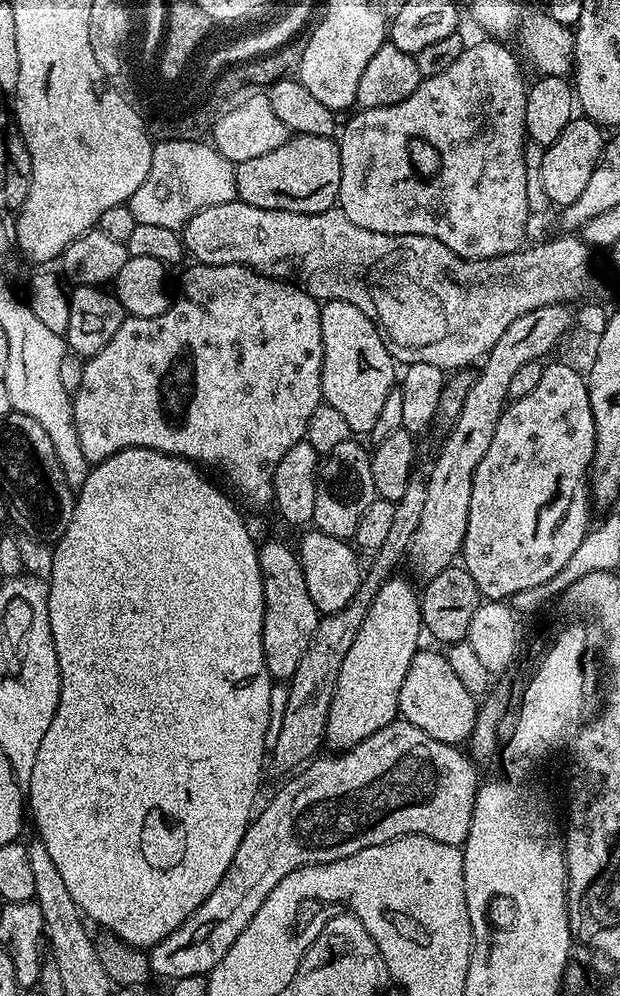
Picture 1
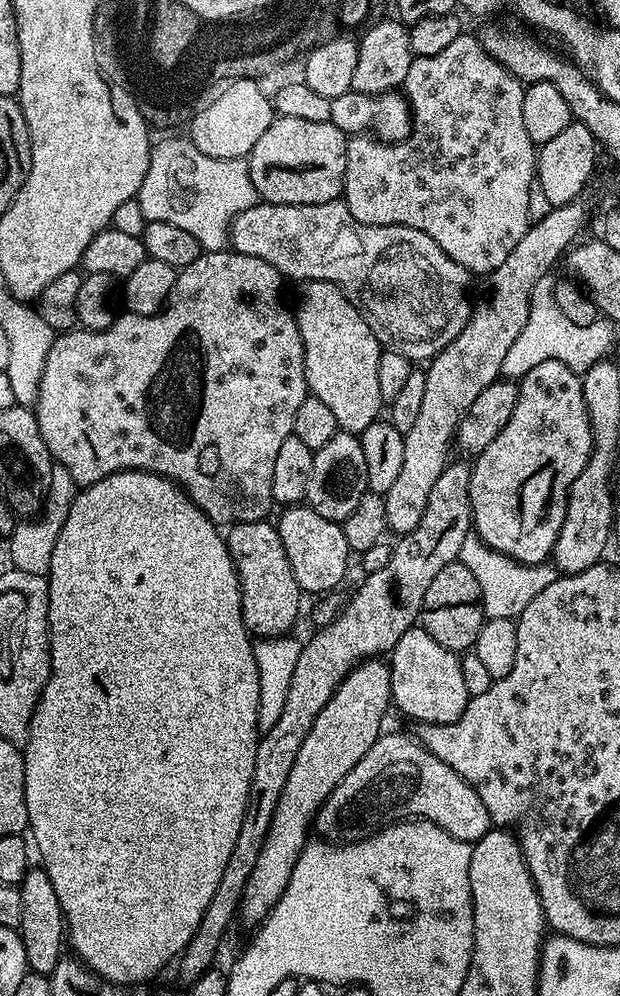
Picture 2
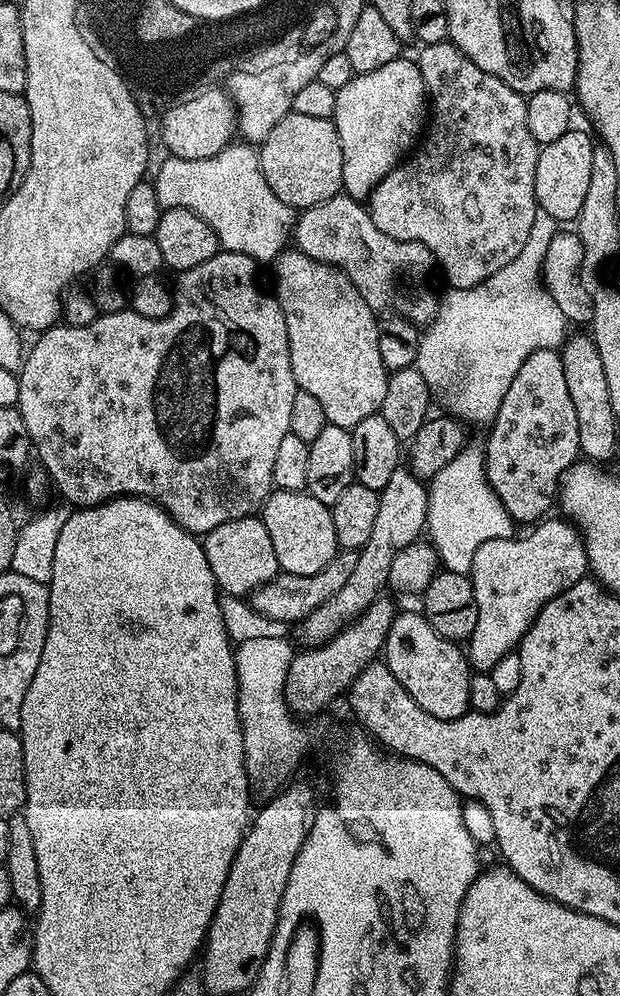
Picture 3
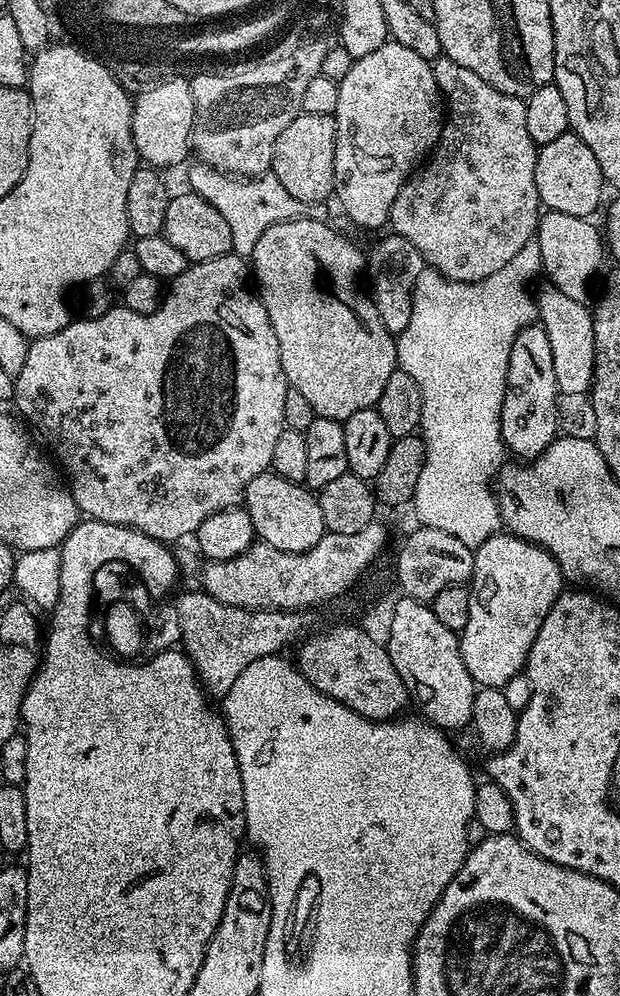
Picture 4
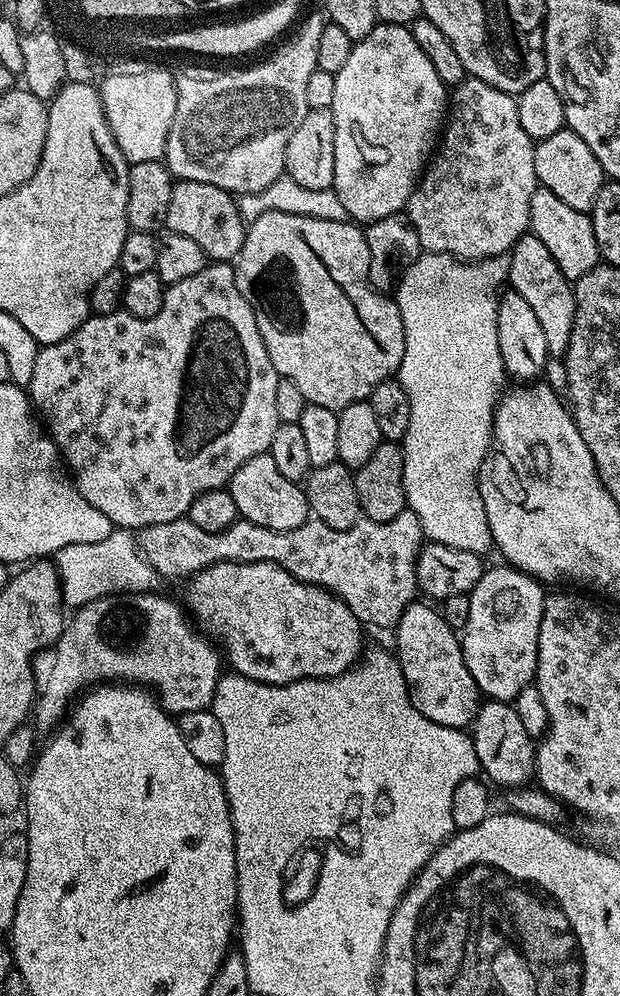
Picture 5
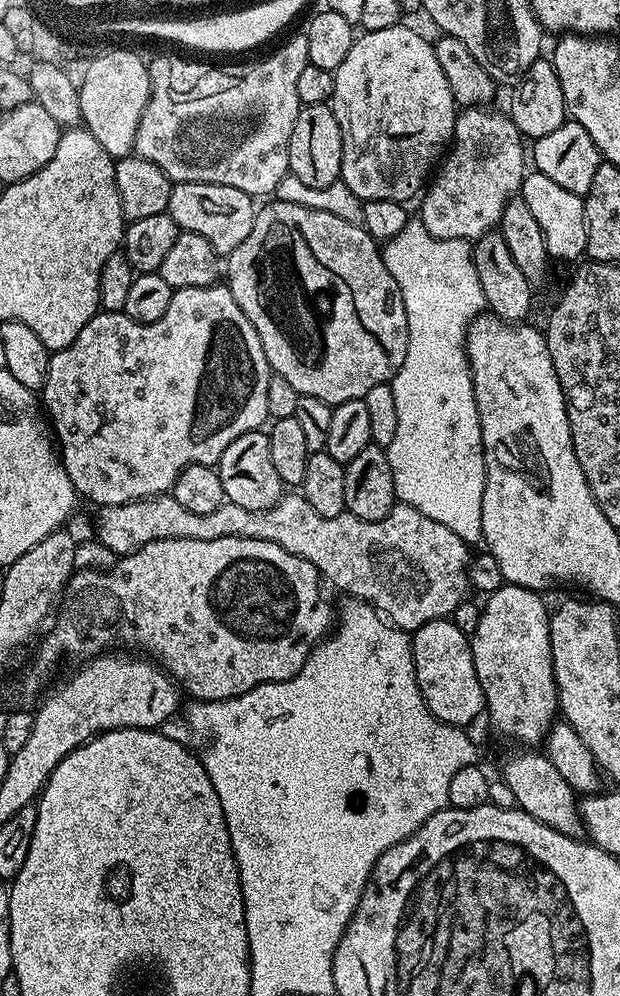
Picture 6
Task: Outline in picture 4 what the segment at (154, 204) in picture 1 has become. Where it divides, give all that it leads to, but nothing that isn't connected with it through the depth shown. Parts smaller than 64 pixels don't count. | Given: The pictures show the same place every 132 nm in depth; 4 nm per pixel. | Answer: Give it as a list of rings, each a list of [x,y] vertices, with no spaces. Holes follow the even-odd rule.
[[[196,162],[188,172],[187,187],[206,198],[221,212],[222,218],[226,218],[227,224],[230,225],[232,252],[245,258],[251,257],[252,248],[258,242],[258,238],[262,238],[262,234],[266,234],[266,230],[278,222],[302,218],[322,221],[329,219],[327,203],[298,202],[298,198],[289,194],[286,186],[282,186],[282,182],[278,182],[278,178],[271,174],[247,178],[232,176],[229,172],[220,172],[206,163]]]

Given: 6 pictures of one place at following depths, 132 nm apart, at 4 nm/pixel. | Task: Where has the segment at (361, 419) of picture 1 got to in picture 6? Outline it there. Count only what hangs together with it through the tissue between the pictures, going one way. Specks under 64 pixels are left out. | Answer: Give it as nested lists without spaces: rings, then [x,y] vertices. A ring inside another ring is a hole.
[[[273,199],[272,204],[261,207],[254,218],[254,226],[250,235],[242,241],[238,250],[227,253],[226,256],[226,287],[234,294],[234,302],[242,306],[242,314],[250,318],[250,326],[258,334],[258,342],[262,342],[262,350],[266,354],[266,362],[269,369],[275,375],[286,378],[290,386],[302,396],[310,398],[322,398],[322,402],[333,406],[351,400],[363,400],[374,386],[386,384],[396,375],[396,371],[402,366],[406,358],[406,346],[408,345],[408,323],[406,322],[406,310],[402,302],[402,294],[398,290],[398,282],[386,270],[381,245],[370,233],[357,222],[346,222],[338,214],[326,214],[326,210],[314,210],[306,206],[298,206],[294,202]]]

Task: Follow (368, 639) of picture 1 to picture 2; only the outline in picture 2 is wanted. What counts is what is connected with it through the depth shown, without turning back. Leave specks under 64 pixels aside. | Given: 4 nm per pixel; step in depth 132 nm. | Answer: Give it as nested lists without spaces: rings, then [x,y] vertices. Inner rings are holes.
[[[373,658],[356,667],[340,683],[338,690],[334,690],[330,702],[322,706],[322,714],[314,718],[314,726],[310,726],[310,734],[306,734],[302,750],[298,750],[298,758],[294,758],[290,778],[286,778],[282,798],[278,798],[278,806],[274,810],[274,822],[270,822],[270,834],[266,834],[262,854],[258,854],[258,862],[254,862],[254,870],[244,887],[238,913],[241,921],[244,919],[251,926],[260,925],[278,898],[282,898],[300,852],[309,839],[316,812],[324,805],[334,786],[338,786],[350,770],[354,770],[366,750],[370,750],[381,736],[385,727],[384,715],[391,704],[391,667],[383,659]]]

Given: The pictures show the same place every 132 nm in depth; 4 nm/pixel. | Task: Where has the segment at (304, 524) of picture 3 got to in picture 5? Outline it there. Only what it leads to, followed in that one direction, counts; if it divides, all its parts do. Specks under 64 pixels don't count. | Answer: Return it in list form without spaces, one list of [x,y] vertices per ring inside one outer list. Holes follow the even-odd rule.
[[[267,454],[250,458],[232,475],[227,492],[234,498],[237,513],[254,526],[266,526],[271,532],[285,532],[302,526],[310,518],[308,499],[297,481],[282,478],[274,458]]]

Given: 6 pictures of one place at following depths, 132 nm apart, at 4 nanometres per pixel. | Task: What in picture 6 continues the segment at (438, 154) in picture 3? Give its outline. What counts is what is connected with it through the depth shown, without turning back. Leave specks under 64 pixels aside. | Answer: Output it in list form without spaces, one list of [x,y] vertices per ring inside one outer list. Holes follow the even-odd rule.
[[[468,106],[457,115],[452,143],[439,165],[440,173],[438,173],[438,168],[423,193],[425,196],[424,201],[420,204],[418,218],[423,222],[427,232],[443,240],[458,238],[475,242],[487,232],[493,231],[500,223],[502,210],[508,205],[508,201],[519,193],[520,184],[524,181],[526,175],[526,167],[524,168],[524,160],[526,164],[525,141],[520,131],[514,126],[511,116],[503,111],[500,113],[491,112],[492,110],[488,106]]]

